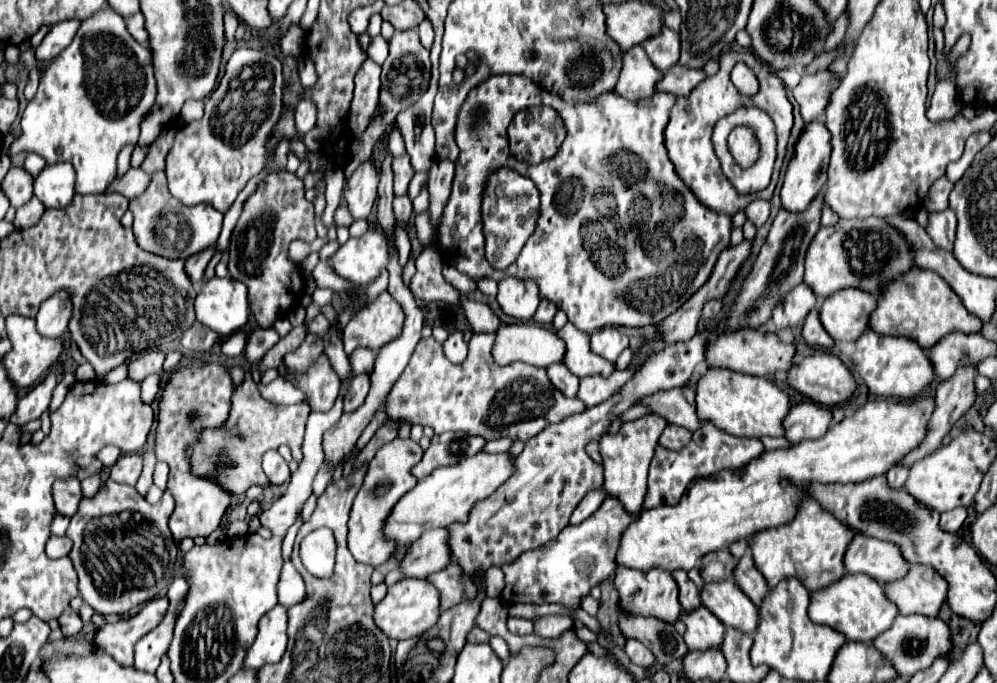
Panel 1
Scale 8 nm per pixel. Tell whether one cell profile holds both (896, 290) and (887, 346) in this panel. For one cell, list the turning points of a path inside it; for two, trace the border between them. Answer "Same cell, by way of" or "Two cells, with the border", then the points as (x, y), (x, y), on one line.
Two cells, with the border (868, 328), (876, 331), (879, 335), (906, 337), (916, 341), (921, 349), (926, 350)

